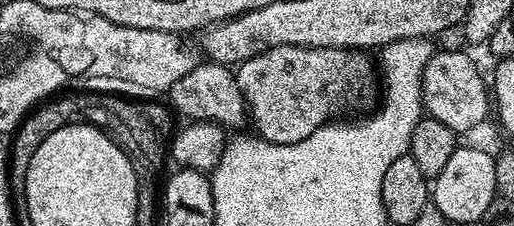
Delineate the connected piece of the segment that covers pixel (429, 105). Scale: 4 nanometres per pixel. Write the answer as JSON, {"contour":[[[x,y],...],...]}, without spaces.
{"contour":[[[436,50],[429,57],[423,74],[423,106],[426,114],[432,119],[441,121],[441,125],[449,125],[457,133],[471,131],[487,115],[489,111],[489,83],[483,80],[479,67],[463,51],[439,51]]]}

